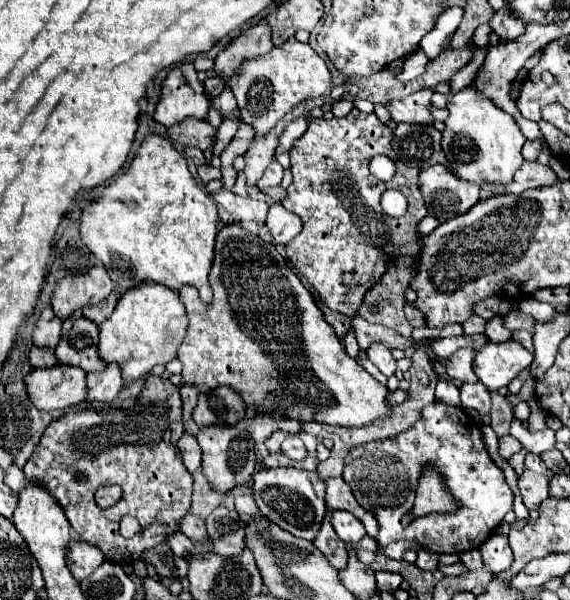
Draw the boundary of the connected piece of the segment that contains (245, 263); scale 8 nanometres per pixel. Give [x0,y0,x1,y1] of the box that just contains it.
[177,223,389,427]

